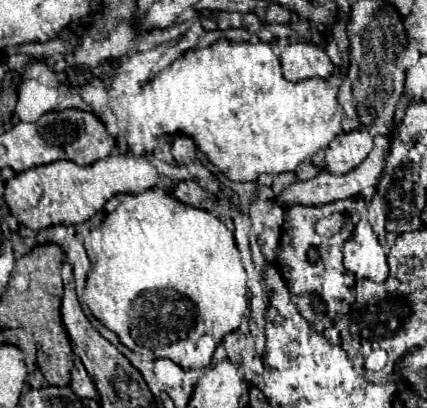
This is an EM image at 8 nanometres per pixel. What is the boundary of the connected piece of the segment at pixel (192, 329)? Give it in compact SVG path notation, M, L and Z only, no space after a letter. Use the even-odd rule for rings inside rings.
M158 187L144 193L118 195L109 202L116 205L115 209L88 237L94 263L84 285L84 303L128 349L138 353L150 351L154 357L172 359L184 369L208 367L216 345L224 335L240 327L250 305L246 297L246 269L234 235L214 211L180 203L172 193Z

